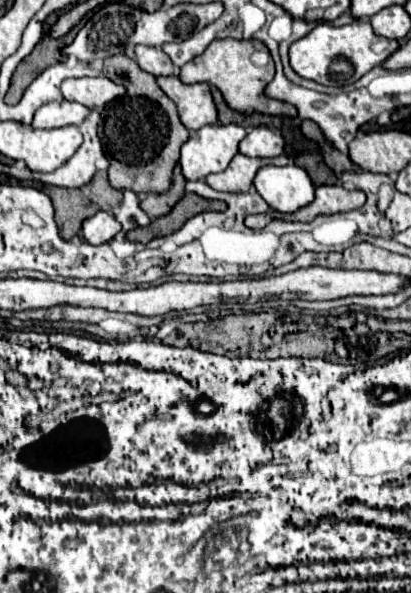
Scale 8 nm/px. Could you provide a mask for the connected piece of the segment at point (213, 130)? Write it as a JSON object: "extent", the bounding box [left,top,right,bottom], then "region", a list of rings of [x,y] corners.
{"extent":[181,125,247,181],"region":[[[207,125],[205,129],[199,129],[199,131],[193,131],[189,141],[181,147],[181,171],[183,171],[183,177],[187,181],[205,181],[205,177],[209,173],[219,173],[219,171],[225,171],[229,161],[237,155],[237,145],[239,141],[247,135],[247,131],[241,127],[241,125]]]}

